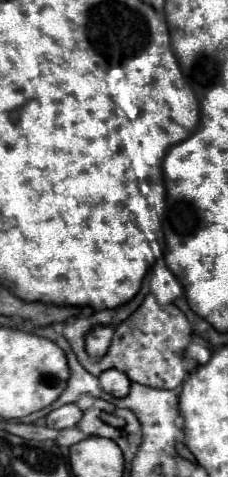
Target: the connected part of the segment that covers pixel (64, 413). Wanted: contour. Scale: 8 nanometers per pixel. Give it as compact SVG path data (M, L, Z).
M69 403L59 409L53 409L45 417L45 423L51 429L67 429L67 427L75 427L81 421L81 417L83 417L83 411L75 403Z

